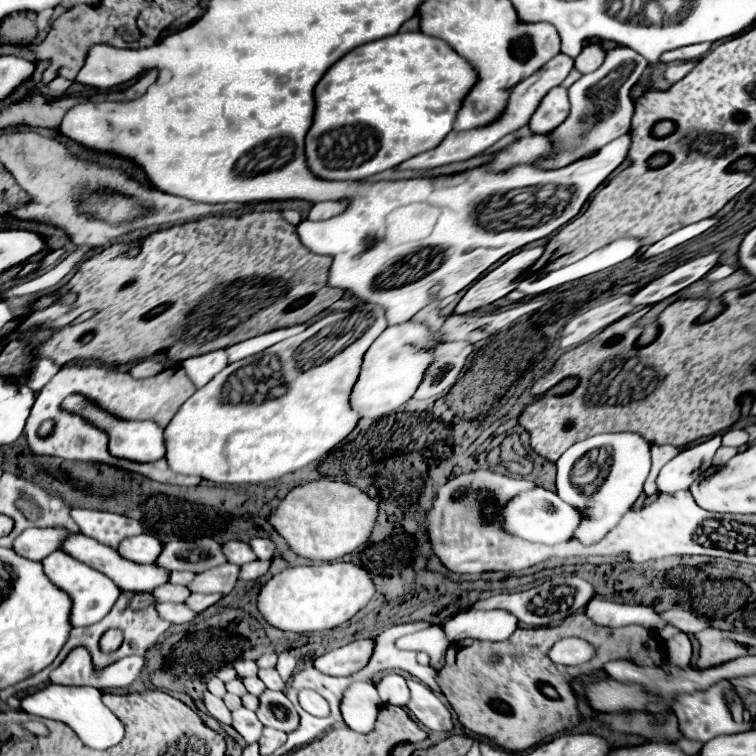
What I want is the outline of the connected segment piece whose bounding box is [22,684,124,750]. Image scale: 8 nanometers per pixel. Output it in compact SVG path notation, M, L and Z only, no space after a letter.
M46 686L42 690L26 696L22 700L22 710L36 714L36 716L44 716L44 718L52 718L52 720L60 720L64 724L68 724L78 736L80 740L90 746L90 748L110 748L114 744L118 744L124 738L124 726L120 724L120 720L102 704L100 700L100 690L96 688L64 688L64 686Z

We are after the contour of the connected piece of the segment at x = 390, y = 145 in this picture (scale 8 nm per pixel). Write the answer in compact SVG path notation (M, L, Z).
M394 34L372 44L362 44L342 56L314 88L314 122L306 134L306 160L310 170L324 180L364 180L404 160L436 148L452 130L462 98L476 82L476 72L446 42L420 34Z

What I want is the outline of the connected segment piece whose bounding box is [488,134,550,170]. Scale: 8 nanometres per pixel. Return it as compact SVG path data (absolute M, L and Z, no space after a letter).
M532 134L528 138L522 138L508 148L500 150L496 158L488 164L492 170L504 170L516 164L532 164L538 156L548 156L550 154L550 142L542 134Z

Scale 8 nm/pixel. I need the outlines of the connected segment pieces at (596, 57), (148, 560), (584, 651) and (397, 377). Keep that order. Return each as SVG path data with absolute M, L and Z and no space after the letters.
M590 42L588 48L584 48L584 52L580 52L576 56L576 70L582 72L582 74L592 72L604 62L604 56L606 56L606 52L600 48L600 44L598 42Z
M148 534L126 538L116 548L116 552L120 552L120 556L124 556L126 560L132 560L136 564L152 564L158 558L160 550L162 550L162 542Z
M564 638L560 642L556 642L556 646L550 652L552 660L556 664L564 664L564 666L576 666L582 662L588 662L594 656L594 648L578 638Z
M414 320L386 328L372 342L368 354L364 354L360 376L352 388L352 410L356 410L360 418L382 418L392 414L392 410L402 408L418 388L424 370L432 362L432 356L424 346L430 340L438 342L438 338L432 338L430 332Z

